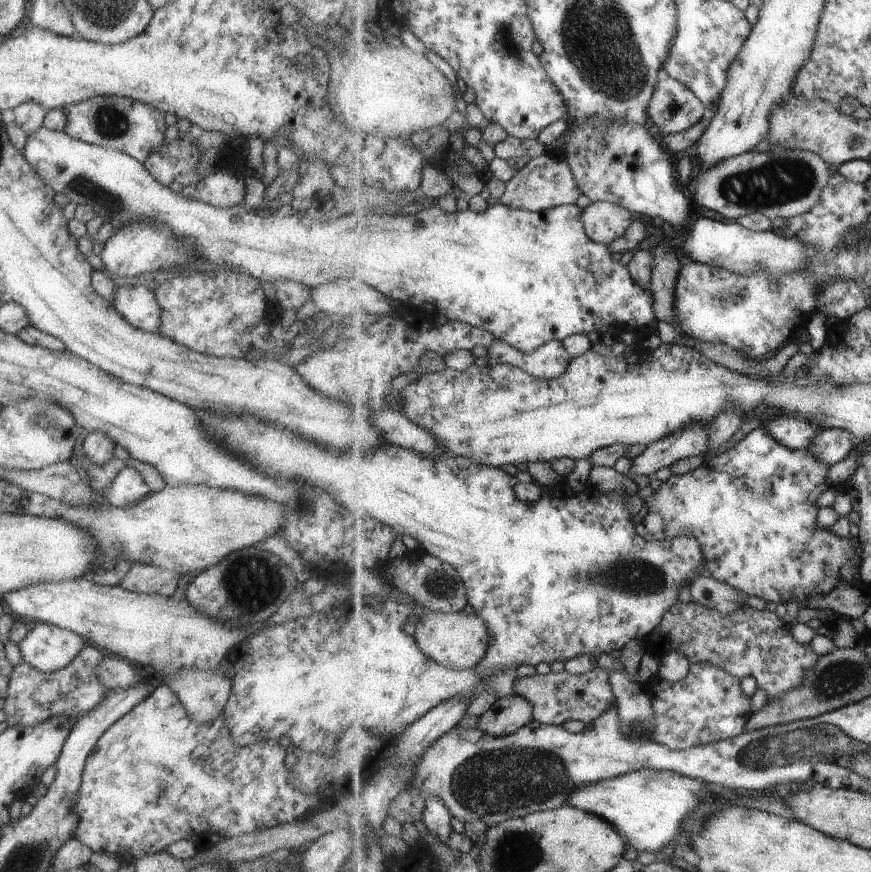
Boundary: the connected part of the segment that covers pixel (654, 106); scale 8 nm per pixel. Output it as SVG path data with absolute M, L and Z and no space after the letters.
M663 73L656 84L648 113L650 120L666 136L695 126L707 109L693 89Z

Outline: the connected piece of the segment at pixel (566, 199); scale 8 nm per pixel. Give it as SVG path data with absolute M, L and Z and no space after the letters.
M545 152L518 169L517 174L505 183L505 192L498 202L514 209L541 212L561 205L575 205L581 194L584 192L580 189L568 159Z

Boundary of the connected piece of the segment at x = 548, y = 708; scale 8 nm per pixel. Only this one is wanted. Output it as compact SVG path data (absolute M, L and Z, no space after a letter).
M599 667L582 675L570 674L563 670L559 673L535 673L530 677L519 677L514 684L514 690L534 704L534 720L539 724L562 725L567 720L581 720L588 725L617 704L610 672Z

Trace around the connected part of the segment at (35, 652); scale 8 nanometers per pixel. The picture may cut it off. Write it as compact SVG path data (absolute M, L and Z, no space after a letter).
M35 623L17 642L21 660L42 673L63 668L85 645L78 634L49 623Z

